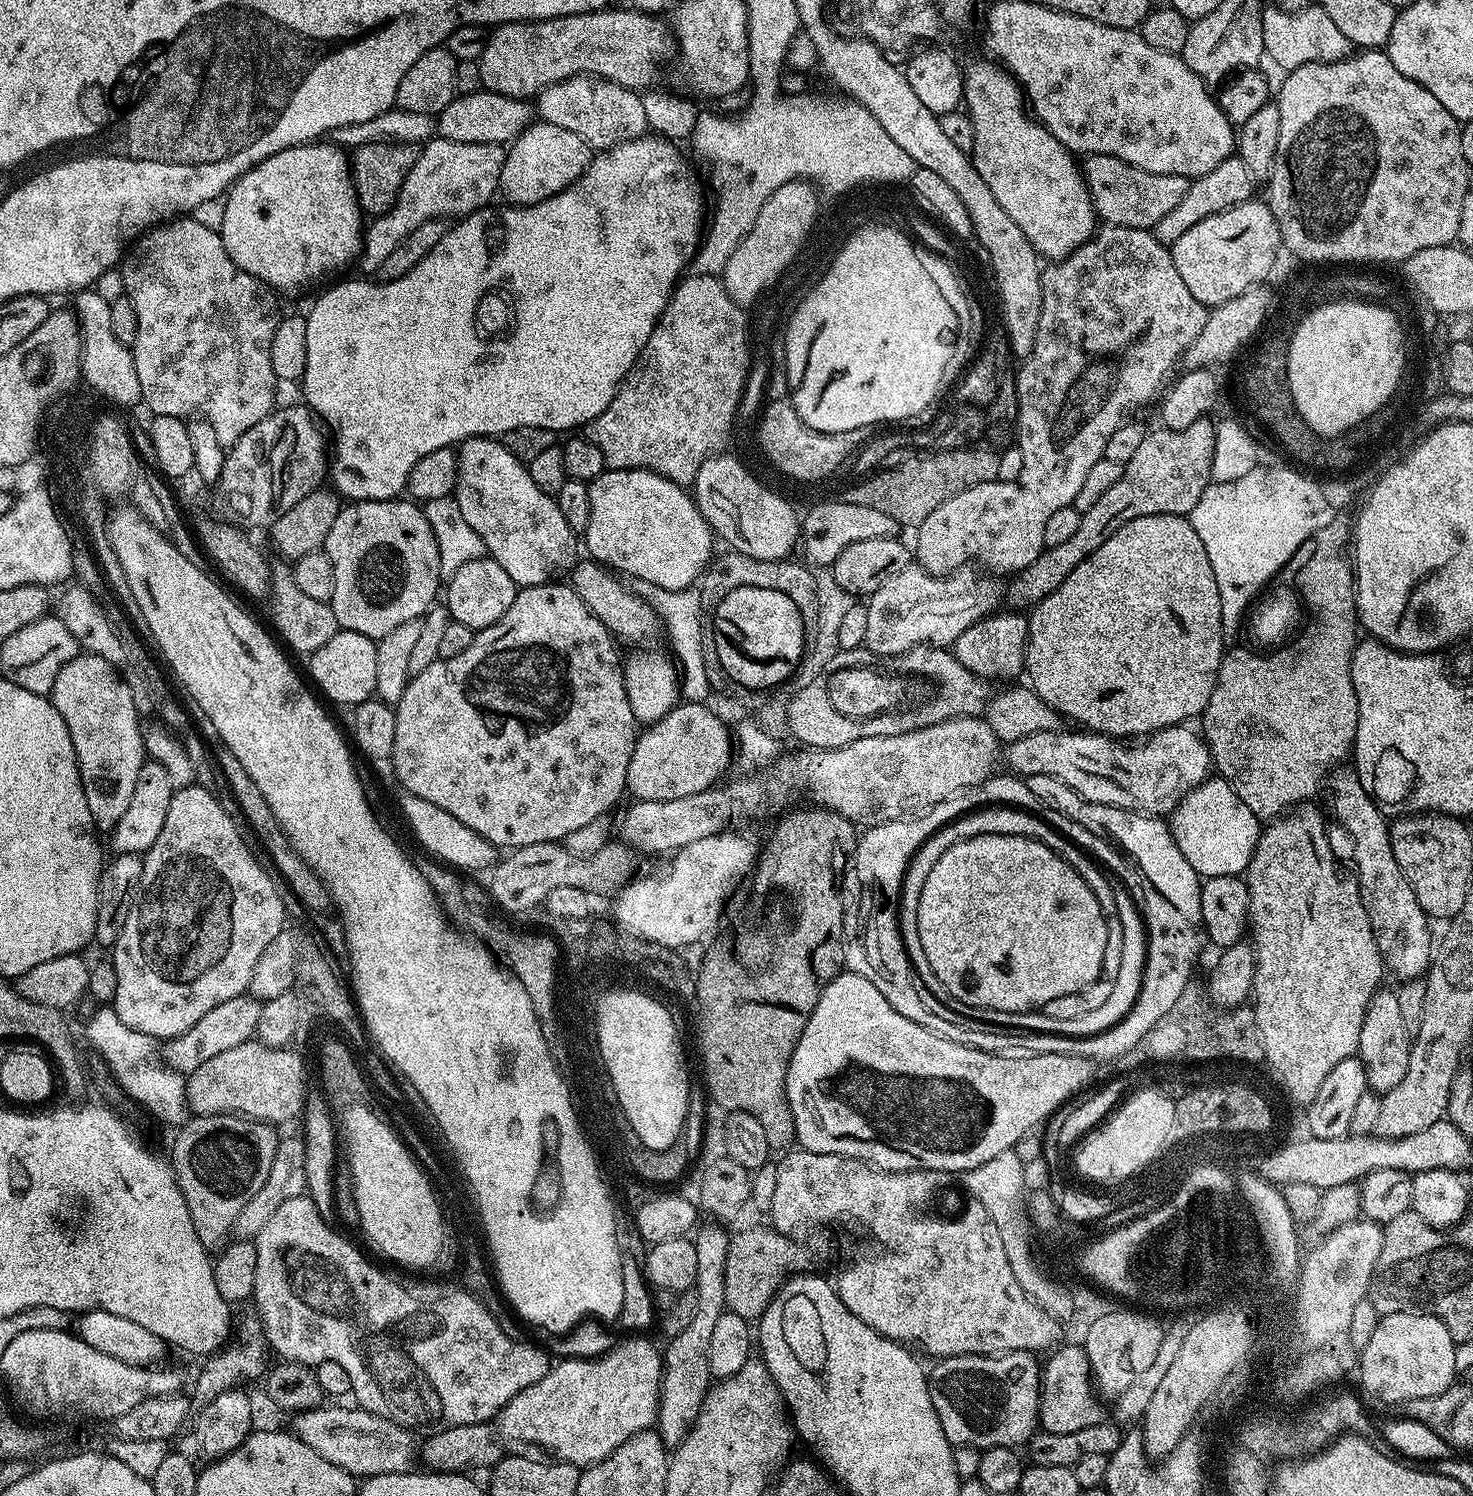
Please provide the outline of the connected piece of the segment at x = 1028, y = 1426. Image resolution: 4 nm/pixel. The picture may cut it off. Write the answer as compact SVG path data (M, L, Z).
M1005 1352L1003 1356L946 1356L927 1373L930 1402L942 1422L948 1443L983 1450L994 1446L1016 1448L1027 1445L1040 1422L1041 1361L1030 1352Z

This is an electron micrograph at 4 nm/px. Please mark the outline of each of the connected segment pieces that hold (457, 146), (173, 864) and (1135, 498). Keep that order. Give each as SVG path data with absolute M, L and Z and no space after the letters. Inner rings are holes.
M439 138L427 141L419 149L410 174L406 174L406 182L402 182L402 190L398 194L394 206L390 206L390 210L386 210L386 214L375 217L371 221L372 225L369 228L367 225L363 229L362 247L358 257L358 265L360 264L361 270L364 271L361 273L379 273L382 262L386 262L386 258L396 249L398 242L402 242L402 238L406 238L406 234L410 234L410 230L416 229L417 226L422 226L422 222L444 220L445 218L449 218L448 216L463 218L485 207L491 201L488 199L492 195L495 197L500 187L504 154L505 149L498 144L450 142L449 140L441 140Z
M193 782L187 786L180 786L169 795L168 809L166 810L166 826L160 828L158 842L154 842L147 852L143 853L144 869L142 870L142 882L140 893L136 895L134 906L130 910L130 918L126 918L126 926L122 926L122 934L118 934L118 942L111 949L110 962L118 974L118 994L114 994L111 1007L118 1014L118 1018L133 1030L148 1034L160 1042L174 1039L178 1034L186 1034L198 1018L203 1018L214 1006L222 1006L222 1002L230 1002L230 998L238 998L245 995L252 987L252 975L254 966L258 966L258 958L274 942L274 938L285 927L284 900L276 889L277 881L273 873L264 869L255 861L251 850L247 848L245 833L240 833L238 825L232 821L232 816L220 805L217 793L210 788L202 788Z
M1205 418L1194 422L1194 426L1186 426L1186 430L1181 432L1163 426L1157 427L1157 429L1157 432L1156 429L1149 431L1148 437L1140 443L1134 458L1130 458L1130 462L1124 465L1122 478L1118 478L1118 482L1114 482L1114 486L1110 486L1110 490L1106 490L1106 494L1102 494L1102 498L1098 498L1098 502L1094 502L1094 506L1090 506L1090 510L1080 513L1080 525L1077 532L1066 542L1053 548L1045 548L1038 554L1038 558L1034 558L1034 562L1030 562L1030 566L1026 566L1011 577L1012 585L1009 588L1007 585L1006 600L1007 603L1008 600L1012 603L1009 605L1013 609L1031 609L1039 604L1042 598L1046 598L1051 592L1058 590L1058 586L1062 586L1062 582L1066 582L1066 574L1070 574L1070 570L1074 570L1074 566L1078 566L1078 562L1090 558L1090 554L1094 554L1094 550L1098 550L1098 546L1102 546L1102 542L1106 542L1106 538L1110 538L1110 534L1117 532L1126 522L1154 514L1187 517L1188 513L1194 510L1194 506L1198 506L1198 498L1202 498L1202 490L1206 490L1208 485L1213 483L1215 423L1211 419Z

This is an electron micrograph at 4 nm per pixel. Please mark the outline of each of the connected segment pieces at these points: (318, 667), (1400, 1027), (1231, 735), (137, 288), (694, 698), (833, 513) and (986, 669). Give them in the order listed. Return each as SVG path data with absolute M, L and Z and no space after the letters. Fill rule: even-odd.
M354 630L338 631L334 638L330 638L330 642L326 642L326 646L311 653L307 660L308 672L313 680L311 683L318 692L320 687L319 695L325 701L333 700L336 704L355 706L373 699L378 682L378 658L376 641L371 640L366 634L358 634Z
M1390 987L1377 988L1370 998L1370 1006L1366 1010L1366 1018L1362 1022L1362 1034L1358 1055L1366 1070L1368 1087L1377 1094L1386 1093L1394 1088L1406 1075L1410 1063L1410 1052L1413 1037L1406 1026L1406 1018L1402 1018L1402 1009L1395 991Z
M1340 514L1333 515L1332 521L1316 532L1307 549L1308 557L1297 570L1294 581L1306 616L1312 621L1293 644L1285 643L1272 650L1277 652L1269 656L1229 647L1218 666L1214 694L1210 694L1210 702L1206 702L1202 713L1202 735L1212 751L1219 779L1227 782L1238 798L1264 822L1315 801L1312 799L1319 794L1320 788L1322 792L1330 773L1339 769L1347 761L1344 759L1347 756L1349 759L1354 752L1358 698L1352 681L1352 655L1358 643L1358 617L1353 544L1353 521Z
M176 218L145 232L127 249L118 269L124 279L124 295L130 298L130 302L134 302L134 314L138 314L138 338L134 338L130 347L134 358L134 370L138 370L138 382L142 385L143 407L148 407L152 416L179 416L205 420L210 422L210 426L214 426L218 442L226 446L238 442L238 438L242 438L242 434L246 434L250 426L258 426L258 422L262 422L262 418L266 418L277 403L275 400L278 381L274 374L274 366L270 366L270 341L274 339L274 330L278 330L278 322L282 319L282 311L280 312L279 306L276 305L277 293L236 265L234 258L226 254L226 246L219 231L207 229L193 218Z
M627 579L629 590L646 601L660 616L664 627L666 640L674 652L673 657L678 665L680 677L681 697L687 703L703 703L708 699L710 692L709 680L704 668L703 641L702 641L702 594L699 587L683 588L681 591L666 590L665 587L656 586L645 579Z
M836 498L829 504L814 505L805 516L803 513L798 548L801 553L804 551L803 559L809 565L817 564L817 569L824 570L835 562L846 546L866 538L896 536L897 532L898 525L890 514L882 514L882 510L874 510L874 506L858 506L854 502Z
M1016 610L997 611L974 622L952 643L951 653L974 675L995 682L999 676L1016 676L1025 671L1028 650L1028 616Z

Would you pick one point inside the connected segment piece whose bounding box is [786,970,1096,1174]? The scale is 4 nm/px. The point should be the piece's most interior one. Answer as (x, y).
(863, 1081)

